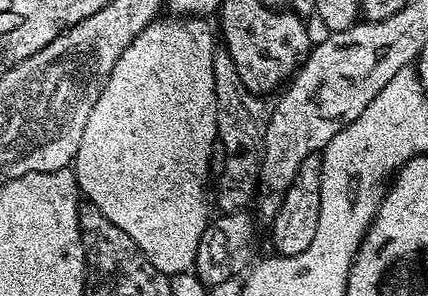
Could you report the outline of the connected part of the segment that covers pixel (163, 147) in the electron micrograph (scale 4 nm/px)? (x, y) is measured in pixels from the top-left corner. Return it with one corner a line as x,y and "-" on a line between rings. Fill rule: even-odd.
203,18
163,19
156,19
148,28
141,30
141,34
137,34
135,41
131,43
130,55
121,58
113,66
113,74
107,79
107,85
101,90
101,98
97,98
97,106
93,106
93,114
89,114
85,134
81,134
81,146
75,155
73,171
78,191
82,195
83,192
87,195
84,197
89,203
97,206
97,210
101,210
101,214
105,214
105,218
109,218
109,222
113,222
113,226
121,226
121,230
125,230
125,234
129,234
129,238
133,238
133,242
137,242
137,246
143,251
145,258
149,258
149,262
153,262
153,266
157,266
157,270
174,274
186,272
194,265
197,246
201,242
201,234
209,223
209,217
207,217
209,192
208,189
206,192
203,187
207,184
207,167
211,164
211,151
214,150
215,144
217,145
219,134
219,107
215,97
215,71
213,70
217,51
217,45
215,45
217,36
216,33
215,36
211,33
211,28
207,25
208,21

